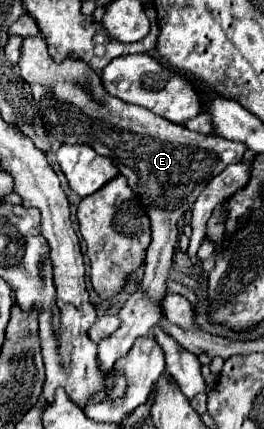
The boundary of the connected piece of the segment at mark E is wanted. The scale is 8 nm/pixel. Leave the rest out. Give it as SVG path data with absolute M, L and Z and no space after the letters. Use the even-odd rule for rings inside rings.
M29 36L23 40L21 44L21 60L19 60L19 68L21 68L21 76L29 82L31 92L35 102L41 106L41 110L45 110L45 128L53 140L55 146L59 144L87 144L93 146L97 154L107 154L109 158L113 158L115 166L119 166L119 172L125 174L131 190L139 196L141 204L145 206L149 218L151 218L151 228L153 228L153 240L151 246L147 250L147 258L145 258L145 276L141 282L141 290L137 290L133 296L129 296L129 300L125 302L125 306L119 312L121 318L121 326L115 330L115 334L111 334L109 338L105 338L103 342L99 342L99 362L103 370L111 370L115 360L125 356L127 350L131 350L133 342L141 336L151 334L155 320L159 322L159 318L163 316L163 308L161 308L161 300L163 294L167 294L167 280L169 280L169 272L171 272L171 258L173 258L173 250L177 244L177 222L181 220L181 216L191 210L191 206L195 204L195 200L199 198L199 194L203 192L203 188L217 176L223 172L223 168L227 166L223 162L223 152L233 152L229 164L241 162L247 144L243 142L231 142L223 136L217 134L199 134L199 132L191 132L181 124L173 124L157 114L153 114L147 108L135 106L135 104L127 104L111 94L105 92L101 78L91 72L87 68L87 64L79 62L79 60L65 60L63 64L57 64L53 58L49 58L47 46L43 42L41 36ZM85 84L89 84L91 94L87 94L83 88Z

